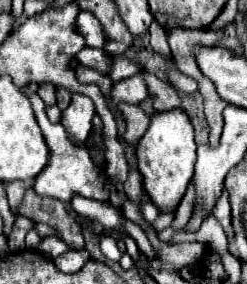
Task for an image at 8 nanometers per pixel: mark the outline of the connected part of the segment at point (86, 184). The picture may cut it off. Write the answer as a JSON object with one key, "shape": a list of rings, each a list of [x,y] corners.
{"shape":[[[30,93],[28,97],[32,101],[34,115],[36,115],[38,125],[42,129],[44,141],[46,141],[46,145],[50,149],[50,163],[44,167],[44,171],[40,173],[40,177],[36,177],[34,191],[40,193],[40,197],[54,197],[54,199],[60,199],[62,202],[70,202],[74,195],[80,195],[80,197],[86,197],[86,199],[96,199],[96,201],[108,201],[108,197],[110,197],[110,181],[108,181],[108,175],[92,165],[92,159],[88,155],[88,149],[86,147],[72,145],[68,141],[68,137],[66,137],[64,127],[60,123],[58,125],[52,125],[48,121],[46,111],[44,111],[46,105],[38,97],[38,93]]]}

